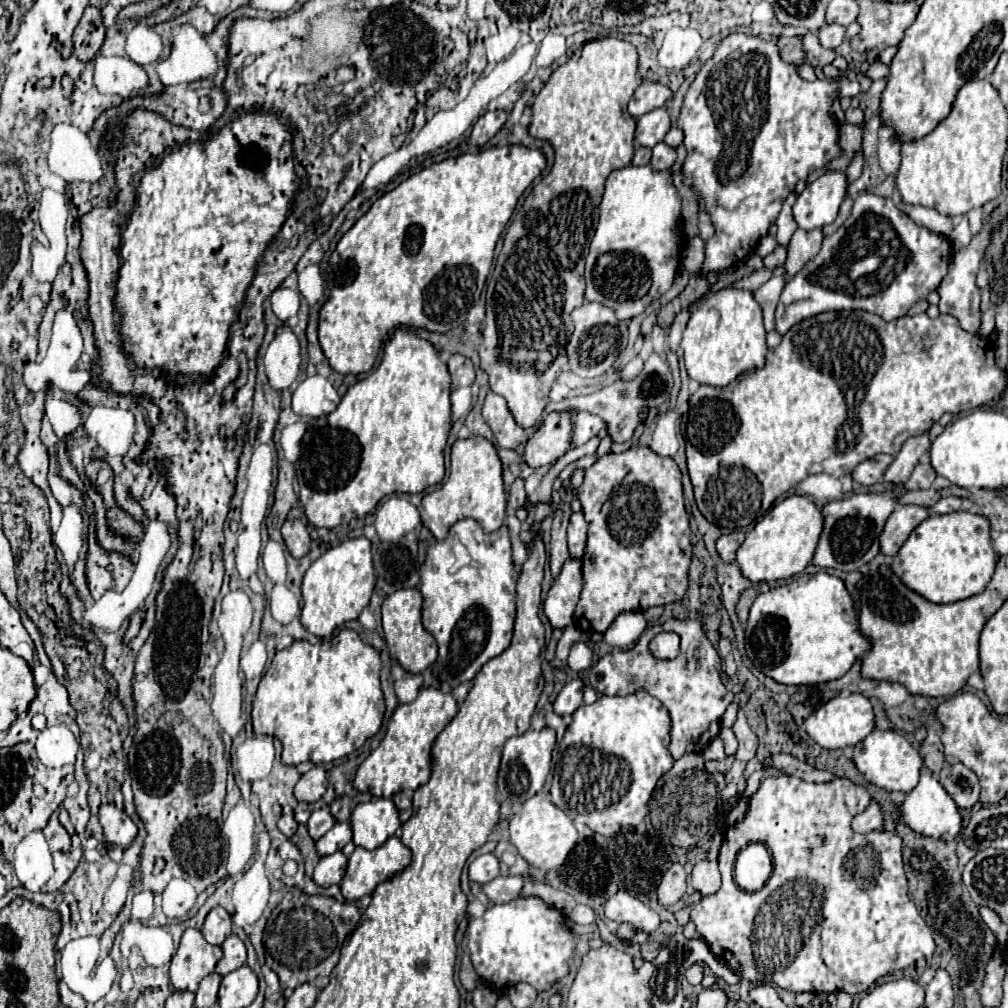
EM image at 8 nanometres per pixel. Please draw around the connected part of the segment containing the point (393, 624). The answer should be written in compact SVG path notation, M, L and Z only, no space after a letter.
M418 588L396 590L394 594L386 596L382 604L382 626L388 654L410 674L422 674L430 664L434 664L438 656L436 640L428 630L424 630L420 610L422 610L422 594Z

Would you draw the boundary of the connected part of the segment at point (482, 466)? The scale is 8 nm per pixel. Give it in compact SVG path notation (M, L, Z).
M470 436L466 440L456 440L452 444L450 476L438 488L428 492L420 504L422 524L434 534L434 538L444 538L452 522L474 518L488 532L498 530L506 518L506 492L502 484L502 462L496 448L484 436Z

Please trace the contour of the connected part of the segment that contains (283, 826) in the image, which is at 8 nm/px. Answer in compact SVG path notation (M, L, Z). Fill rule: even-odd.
M284 814L280 820L278 820L278 828L280 828L280 832L284 834L284 836L292 836L294 832L296 832L296 820L294 820L294 816L290 816L290 814Z

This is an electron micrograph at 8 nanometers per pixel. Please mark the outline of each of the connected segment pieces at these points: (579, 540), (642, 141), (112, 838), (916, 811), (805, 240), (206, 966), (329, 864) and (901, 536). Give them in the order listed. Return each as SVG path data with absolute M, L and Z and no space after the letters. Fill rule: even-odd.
M574 512L568 522L568 552L572 558L582 558L586 550L586 532L588 524L582 512Z
M662 106L660 110L652 110L652 112L644 114L644 118L638 118L634 140L640 146L652 148L658 142L662 142L662 138L668 130L670 130L670 116L668 116L668 110Z
M102 804L98 810L100 824L104 828L104 838L110 846L120 846L122 850L132 844L138 828L136 824L126 816L126 812L118 810L114 804Z
M922 766L922 770L920 770L918 786L904 794L904 800L896 810L898 810L900 824L908 826L910 830L914 830L922 836L942 838L942 840L956 840L960 836L962 818L958 814L958 806L952 802L952 798L948 798L942 784L932 776L932 772L926 766Z
M796 230L788 244L788 258L784 262L784 270L788 278L796 276L806 262L810 262L822 246L822 230Z
M188 928L182 934L180 946L172 956L172 964L170 964L170 982L174 990L196 992L200 978L214 972L220 954L222 954L220 946L208 944L200 930Z
M342 852L322 856L318 866L314 868L312 880L324 888L328 888L332 884L340 884L340 880L344 878L344 872L346 872L346 862L348 862L348 858Z
M896 506L880 534L880 554L894 556L924 518L928 518L928 510L924 506Z

